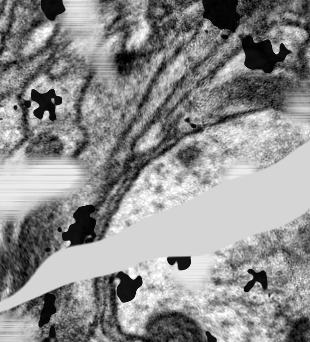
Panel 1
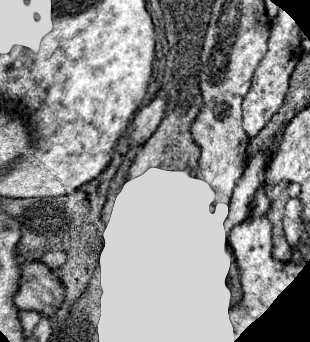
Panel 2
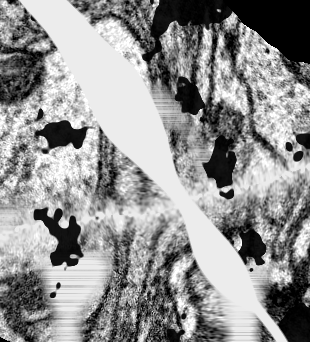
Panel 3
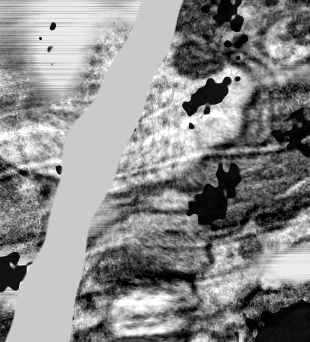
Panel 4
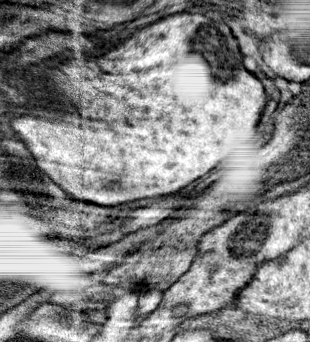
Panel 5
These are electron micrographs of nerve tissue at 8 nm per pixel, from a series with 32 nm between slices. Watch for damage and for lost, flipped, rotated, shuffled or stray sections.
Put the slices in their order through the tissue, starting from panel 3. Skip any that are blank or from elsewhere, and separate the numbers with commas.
3, 1, 5, 4, 2

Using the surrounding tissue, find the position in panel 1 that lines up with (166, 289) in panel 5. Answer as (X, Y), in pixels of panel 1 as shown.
(90, 76)

